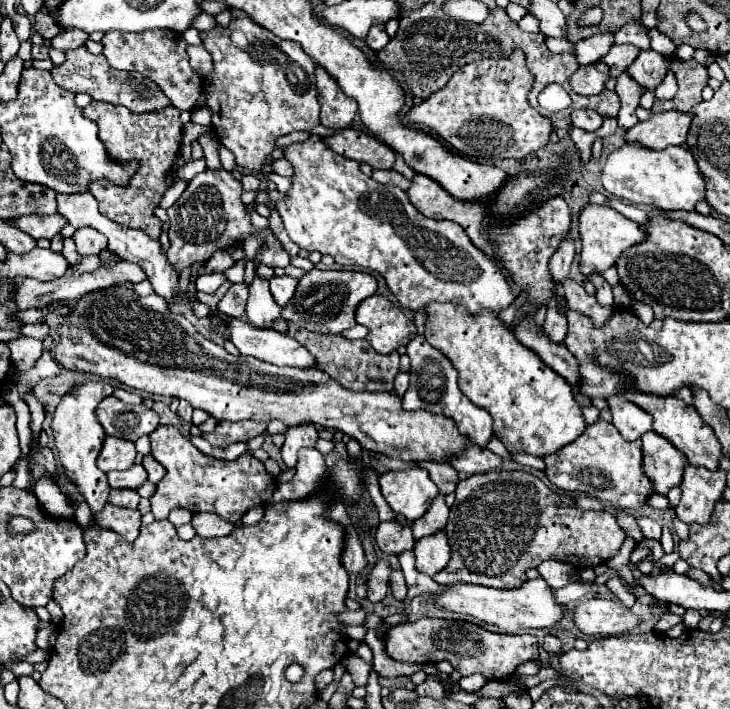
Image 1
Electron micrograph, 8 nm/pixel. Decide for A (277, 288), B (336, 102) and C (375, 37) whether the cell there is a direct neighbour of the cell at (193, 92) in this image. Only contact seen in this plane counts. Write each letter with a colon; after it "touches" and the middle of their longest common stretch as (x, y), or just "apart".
A: apart
B: apart
C: apart

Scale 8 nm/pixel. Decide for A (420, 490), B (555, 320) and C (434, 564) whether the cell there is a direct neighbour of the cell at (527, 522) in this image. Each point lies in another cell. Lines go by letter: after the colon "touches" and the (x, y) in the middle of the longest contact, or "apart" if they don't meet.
A: apart
B: apart
C: touches (450, 553)

